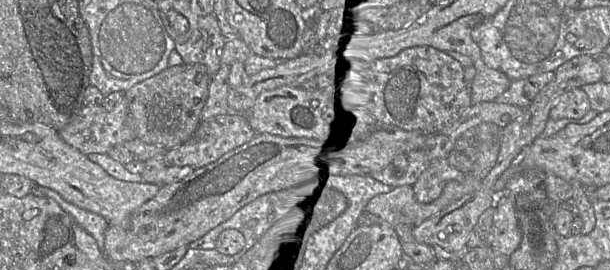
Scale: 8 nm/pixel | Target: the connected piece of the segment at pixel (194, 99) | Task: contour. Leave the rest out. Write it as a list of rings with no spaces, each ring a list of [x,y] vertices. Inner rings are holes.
[[[205,65],[169,66],[125,93],[135,121],[136,137],[142,142],[174,149],[188,141],[202,122],[201,114],[209,93],[211,77]]]

